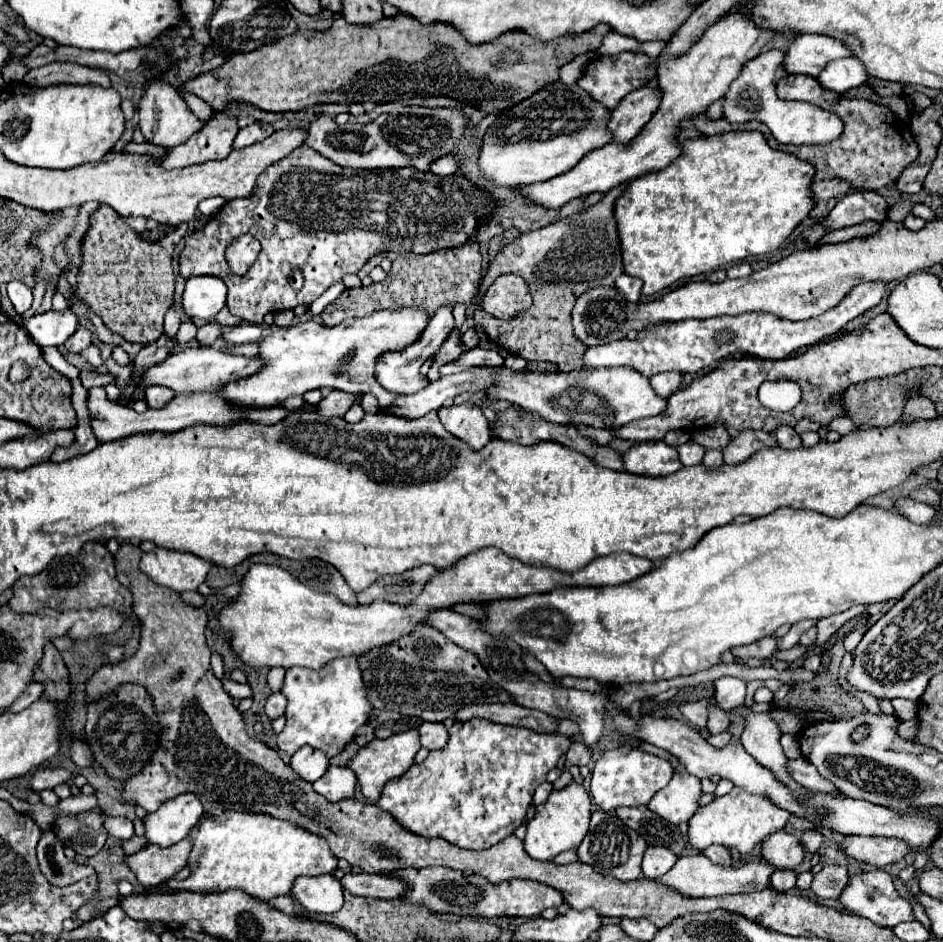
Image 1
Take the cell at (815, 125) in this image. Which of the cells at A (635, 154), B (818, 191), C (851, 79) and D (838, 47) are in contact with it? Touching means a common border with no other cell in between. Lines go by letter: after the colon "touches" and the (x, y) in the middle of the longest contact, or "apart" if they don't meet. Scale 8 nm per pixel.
A: touches (739, 72)
B: apart
C: apart
D: touches (783, 62)

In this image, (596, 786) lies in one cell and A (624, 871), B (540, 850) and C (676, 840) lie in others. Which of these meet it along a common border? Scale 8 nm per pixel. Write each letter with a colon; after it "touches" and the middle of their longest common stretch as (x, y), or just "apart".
A: touches (604, 811)
B: touches (590, 796)
C: touches (630, 806)

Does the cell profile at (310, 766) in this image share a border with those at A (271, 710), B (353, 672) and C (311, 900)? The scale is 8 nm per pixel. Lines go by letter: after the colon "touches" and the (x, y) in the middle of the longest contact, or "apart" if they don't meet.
A: apart
B: touches (311, 747)
C: apart

